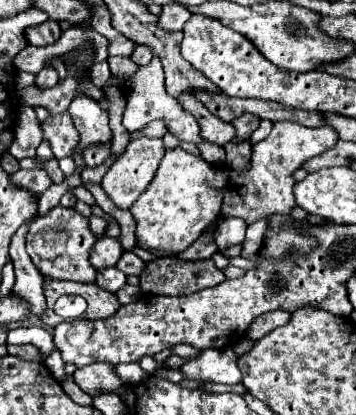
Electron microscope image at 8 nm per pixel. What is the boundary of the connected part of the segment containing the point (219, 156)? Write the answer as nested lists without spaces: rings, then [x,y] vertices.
[[[203,143],[203,145],[199,145],[199,151],[201,151],[201,157],[203,157],[207,163],[219,165],[219,163],[225,161],[225,151],[223,151],[223,147],[219,147],[219,145]]]

